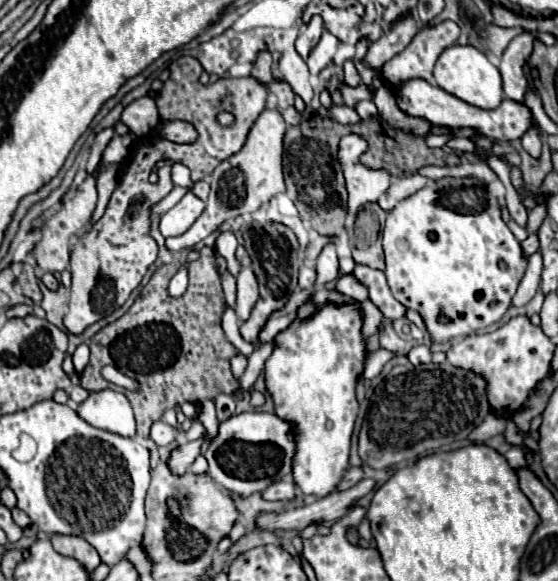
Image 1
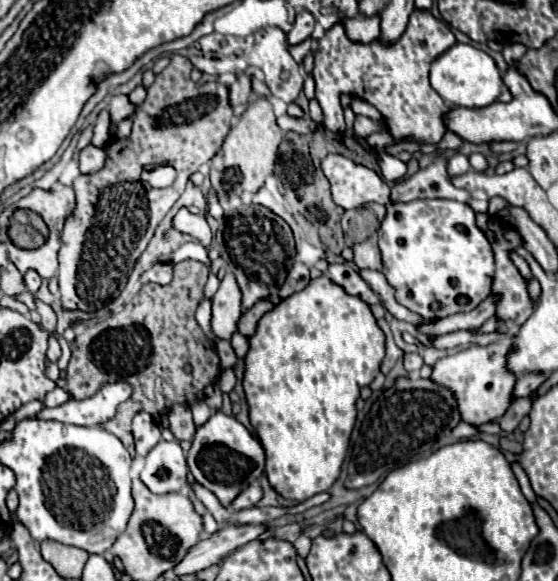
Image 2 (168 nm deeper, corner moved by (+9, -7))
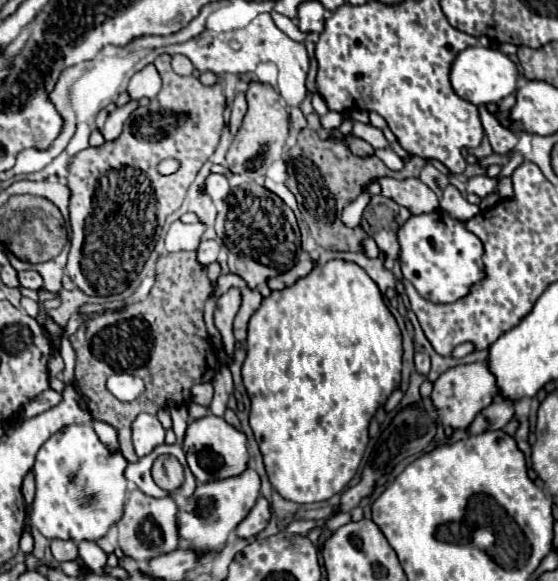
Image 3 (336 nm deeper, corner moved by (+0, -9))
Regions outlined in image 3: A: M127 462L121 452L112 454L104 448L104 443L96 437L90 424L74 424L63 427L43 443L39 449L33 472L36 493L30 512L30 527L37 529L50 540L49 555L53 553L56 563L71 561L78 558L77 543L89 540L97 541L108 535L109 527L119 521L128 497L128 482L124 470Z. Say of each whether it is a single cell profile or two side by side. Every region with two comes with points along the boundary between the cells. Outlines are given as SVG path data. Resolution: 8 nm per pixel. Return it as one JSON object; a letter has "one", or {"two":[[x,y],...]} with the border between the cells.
{"A":{"two":[[50,540],[52,538],[70,538],[76,543]]}}

